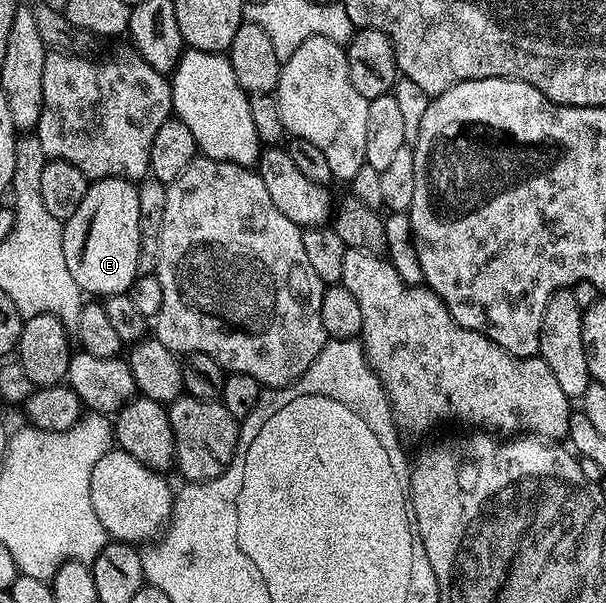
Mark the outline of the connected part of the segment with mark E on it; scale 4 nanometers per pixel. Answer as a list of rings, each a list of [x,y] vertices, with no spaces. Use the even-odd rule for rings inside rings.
[[[96,179],[85,193],[85,201],[77,208],[77,213],[63,223],[63,248],[65,265],[79,288],[91,297],[108,295],[126,295],[139,275],[139,206],[137,197],[139,188],[129,179]]]

